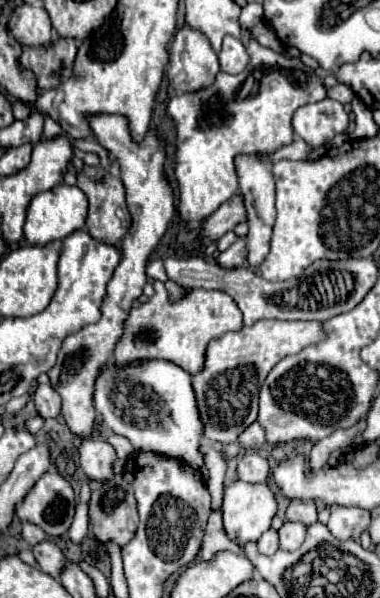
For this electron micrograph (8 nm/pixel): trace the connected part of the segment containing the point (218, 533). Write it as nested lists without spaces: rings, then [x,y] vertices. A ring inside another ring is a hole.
[[[213,512],[211,518],[209,518],[209,524],[207,524],[207,528],[205,528],[203,546],[201,546],[201,550],[199,550],[197,560],[201,560],[201,562],[211,560],[217,552],[223,552],[223,550],[241,554],[241,546],[239,546],[237,542],[229,540],[229,536],[225,536],[221,514],[219,514],[219,512]]]

